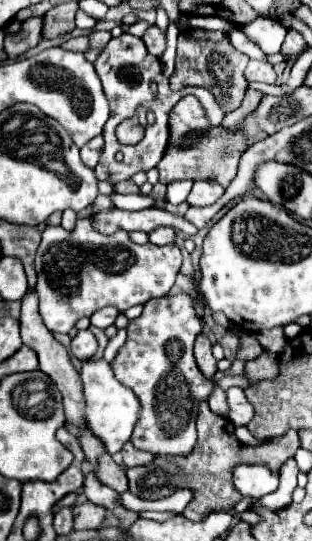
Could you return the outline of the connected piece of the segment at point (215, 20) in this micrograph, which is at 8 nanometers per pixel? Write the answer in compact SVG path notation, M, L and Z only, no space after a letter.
M191 17L189 19L189 27L193 27L193 29L209 29L209 31L225 31L225 33L228 33L235 28L235 25L225 19L219 19L219 17Z

